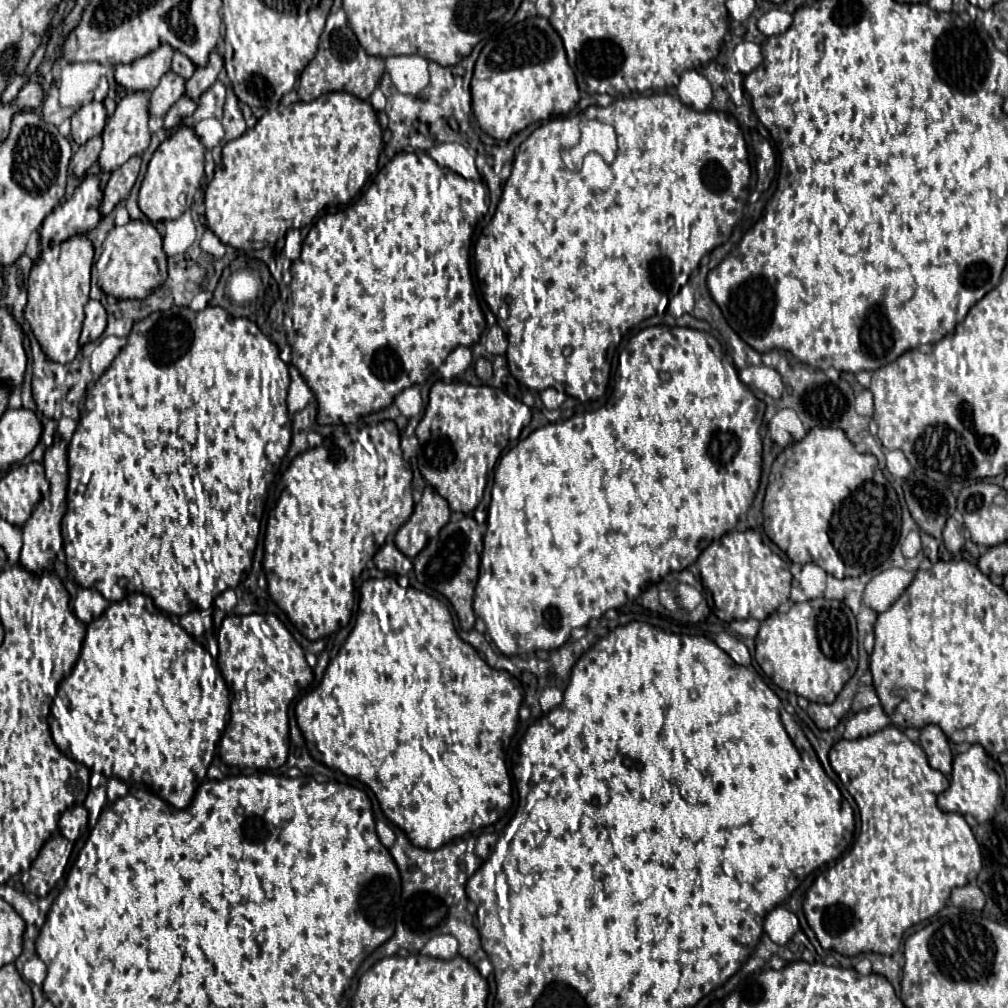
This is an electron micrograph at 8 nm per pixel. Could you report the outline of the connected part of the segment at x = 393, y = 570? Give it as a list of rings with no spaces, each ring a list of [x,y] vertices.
[[[386,544],[376,552],[374,562],[380,570],[388,572],[388,574],[406,575],[412,570],[412,563],[406,558],[394,544]]]

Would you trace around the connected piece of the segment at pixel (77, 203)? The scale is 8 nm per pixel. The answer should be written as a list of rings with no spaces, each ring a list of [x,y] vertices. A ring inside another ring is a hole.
[[[86,174],[74,194],[46,216],[40,238],[44,242],[62,242],[74,234],[86,234],[100,222],[102,186],[96,174]]]

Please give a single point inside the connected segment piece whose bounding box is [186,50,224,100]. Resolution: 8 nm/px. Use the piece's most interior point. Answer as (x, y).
(205, 76)

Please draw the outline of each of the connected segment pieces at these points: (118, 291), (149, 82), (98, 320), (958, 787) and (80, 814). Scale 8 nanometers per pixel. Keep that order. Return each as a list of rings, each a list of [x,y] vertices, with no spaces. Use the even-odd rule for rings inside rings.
[[[130,220],[124,226],[114,226],[104,240],[104,252],[96,262],[96,270],[98,270],[98,286],[106,294],[118,300],[148,298],[168,278],[166,254],[162,250],[162,236],[150,222]]]
[[[160,44],[150,54],[130,62],[130,64],[118,64],[116,66],[116,82],[122,84],[128,90],[142,90],[152,92],[160,78],[170,70],[172,64],[172,46]]]
[[[90,300],[84,312],[86,312],[86,320],[84,320],[80,344],[96,342],[102,336],[102,332],[106,330],[106,310],[98,300]]]
[[[972,744],[966,752],[958,754],[952,762],[952,776],[950,786],[938,796],[938,806],[944,812],[958,812],[958,814],[972,814],[978,822],[986,822],[994,816],[996,808],[1002,800],[1002,788],[1000,788],[1000,766],[990,768],[990,758],[986,750],[980,744]]]
[[[75,804],[60,817],[59,831],[69,841],[75,842],[81,834],[88,830],[88,812],[83,804]]]

